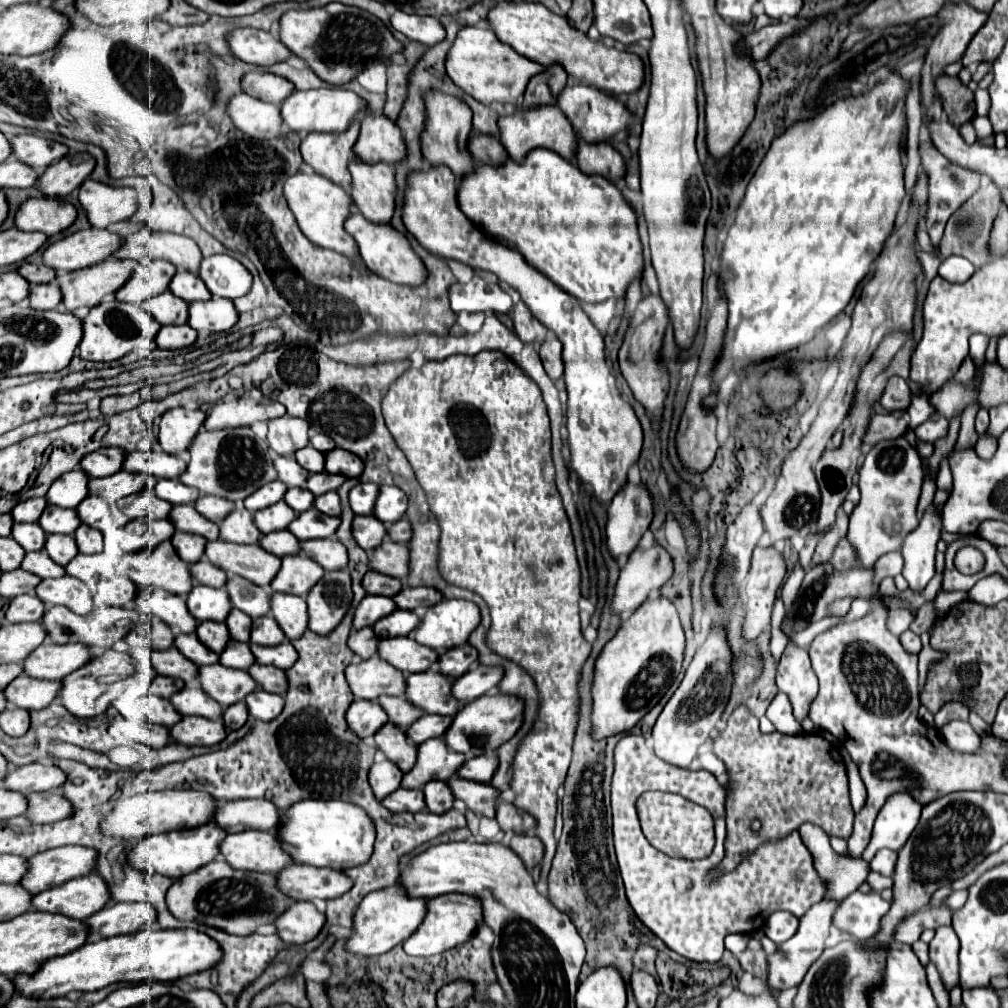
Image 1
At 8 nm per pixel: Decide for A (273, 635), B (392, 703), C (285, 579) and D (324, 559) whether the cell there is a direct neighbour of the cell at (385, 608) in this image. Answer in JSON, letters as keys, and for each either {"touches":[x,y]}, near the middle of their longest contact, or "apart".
{"A":"apart","B":"apart","C":"apart","D":"apart"}

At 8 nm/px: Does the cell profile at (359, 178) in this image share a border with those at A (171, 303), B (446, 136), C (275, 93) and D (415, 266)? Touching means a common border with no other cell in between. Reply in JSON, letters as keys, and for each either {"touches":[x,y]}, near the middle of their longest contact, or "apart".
{"A":"apart","B":"apart","C":"apart","D":{"touches":[374,221]}}

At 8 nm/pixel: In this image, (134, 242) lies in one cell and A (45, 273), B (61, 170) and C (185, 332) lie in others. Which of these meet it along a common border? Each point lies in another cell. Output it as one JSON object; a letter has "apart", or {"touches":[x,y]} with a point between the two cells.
{"A":"apart","B":"apart","C":"apart"}

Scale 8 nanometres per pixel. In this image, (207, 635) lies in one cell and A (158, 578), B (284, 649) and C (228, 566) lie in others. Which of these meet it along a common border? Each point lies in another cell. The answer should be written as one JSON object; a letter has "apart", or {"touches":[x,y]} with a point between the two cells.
{"A":"apart","B":"apart","C":"apart"}

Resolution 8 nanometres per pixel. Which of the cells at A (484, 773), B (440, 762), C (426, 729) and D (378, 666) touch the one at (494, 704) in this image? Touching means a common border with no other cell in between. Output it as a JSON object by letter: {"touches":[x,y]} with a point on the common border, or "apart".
{"A":{"touches":[481,754]},"B":{"touches":[454,749]},"C":{"touches":[448,727]},"D":"apart"}

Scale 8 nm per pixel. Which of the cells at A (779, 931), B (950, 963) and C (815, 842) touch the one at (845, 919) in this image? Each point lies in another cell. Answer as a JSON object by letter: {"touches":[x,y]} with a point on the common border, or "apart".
{"A":"apart","B":"apart","C":{"touches":[850,893]}}

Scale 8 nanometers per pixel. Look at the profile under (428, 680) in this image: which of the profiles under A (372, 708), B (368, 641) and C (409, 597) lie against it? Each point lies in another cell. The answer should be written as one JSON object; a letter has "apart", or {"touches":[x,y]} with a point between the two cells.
{"A":"apart","B":"apart","C":"apart"}

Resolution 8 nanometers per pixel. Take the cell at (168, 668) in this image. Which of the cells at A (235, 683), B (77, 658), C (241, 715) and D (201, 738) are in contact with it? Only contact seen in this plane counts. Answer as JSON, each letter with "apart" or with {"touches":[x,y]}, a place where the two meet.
{"A":{"touches":[197,675]},"B":"apart","C":"apart","D":"apart"}

